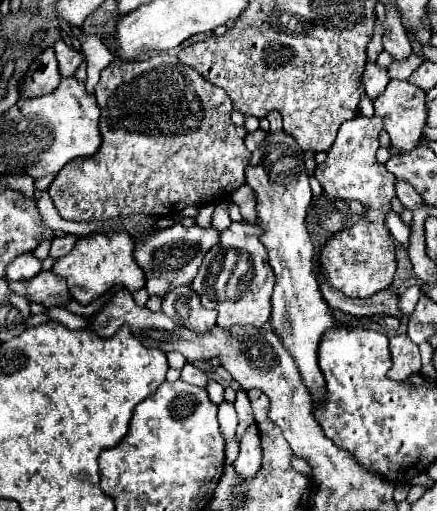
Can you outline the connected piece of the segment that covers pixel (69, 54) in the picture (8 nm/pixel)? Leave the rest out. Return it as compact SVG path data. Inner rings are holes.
M58 41L54 45L54 53L56 53L58 65L60 65L60 75L62 77L74 77L78 67L86 61L82 51L78 51L76 47L68 47L64 41Z

